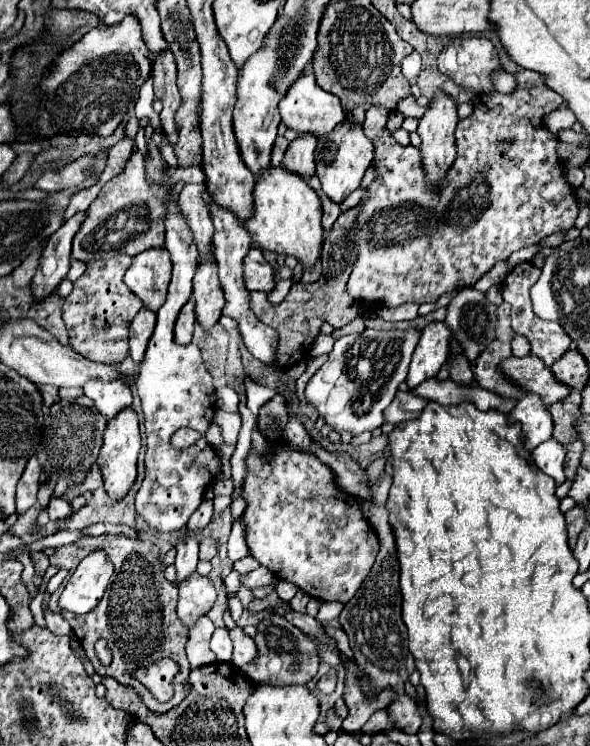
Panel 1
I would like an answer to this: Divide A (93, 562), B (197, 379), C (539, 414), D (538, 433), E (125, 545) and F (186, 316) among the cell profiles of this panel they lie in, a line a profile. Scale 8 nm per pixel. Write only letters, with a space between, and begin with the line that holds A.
A
B
C D
E
F

